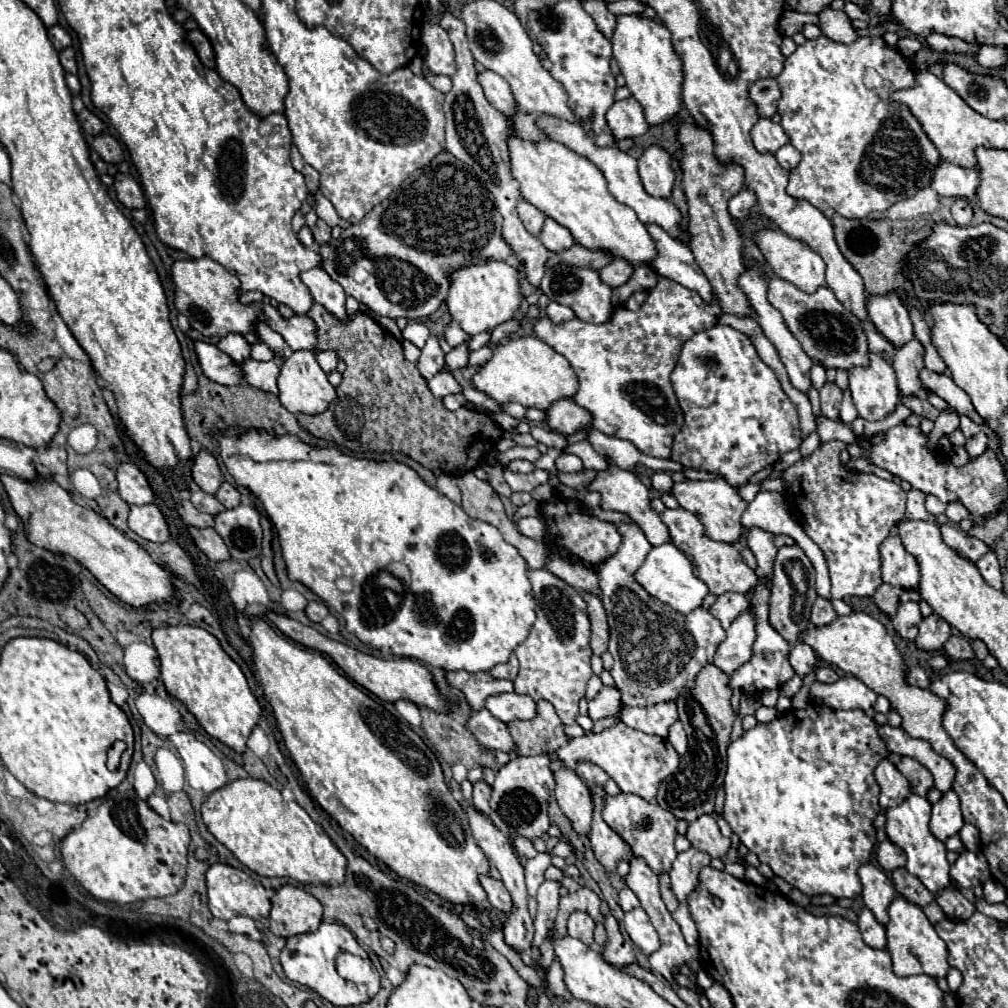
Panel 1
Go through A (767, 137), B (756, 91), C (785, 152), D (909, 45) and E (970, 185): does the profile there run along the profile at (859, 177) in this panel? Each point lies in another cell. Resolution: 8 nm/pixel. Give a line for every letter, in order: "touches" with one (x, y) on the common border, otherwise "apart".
A: touches (784, 131)
B: touches (780, 93)
C: touches (800, 154)
D: touches (902, 53)
E: touches (933, 172)

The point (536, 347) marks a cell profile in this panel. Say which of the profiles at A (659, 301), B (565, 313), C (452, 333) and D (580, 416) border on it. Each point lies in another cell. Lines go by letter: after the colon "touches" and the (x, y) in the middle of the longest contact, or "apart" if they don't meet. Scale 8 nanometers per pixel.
A: touches (566, 360)
B: apart
C: apart
D: touches (559, 400)

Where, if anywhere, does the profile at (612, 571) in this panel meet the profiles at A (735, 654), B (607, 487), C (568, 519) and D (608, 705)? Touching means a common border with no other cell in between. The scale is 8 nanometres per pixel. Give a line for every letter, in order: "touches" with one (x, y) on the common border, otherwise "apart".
A: touches (718, 646)
B: touches (643, 532)
C: touches (616, 551)
D: touches (620, 695)

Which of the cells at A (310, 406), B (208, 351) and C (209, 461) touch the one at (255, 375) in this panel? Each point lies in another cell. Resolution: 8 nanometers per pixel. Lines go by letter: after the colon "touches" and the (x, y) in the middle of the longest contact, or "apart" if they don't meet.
A: touches (276, 378)
B: touches (242, 372)
C: apart

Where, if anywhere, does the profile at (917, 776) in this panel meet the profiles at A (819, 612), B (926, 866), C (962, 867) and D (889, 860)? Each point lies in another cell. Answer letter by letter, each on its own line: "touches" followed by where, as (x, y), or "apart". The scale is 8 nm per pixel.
A: apart
B: touches (919, 794)
C: apart
D: apart

